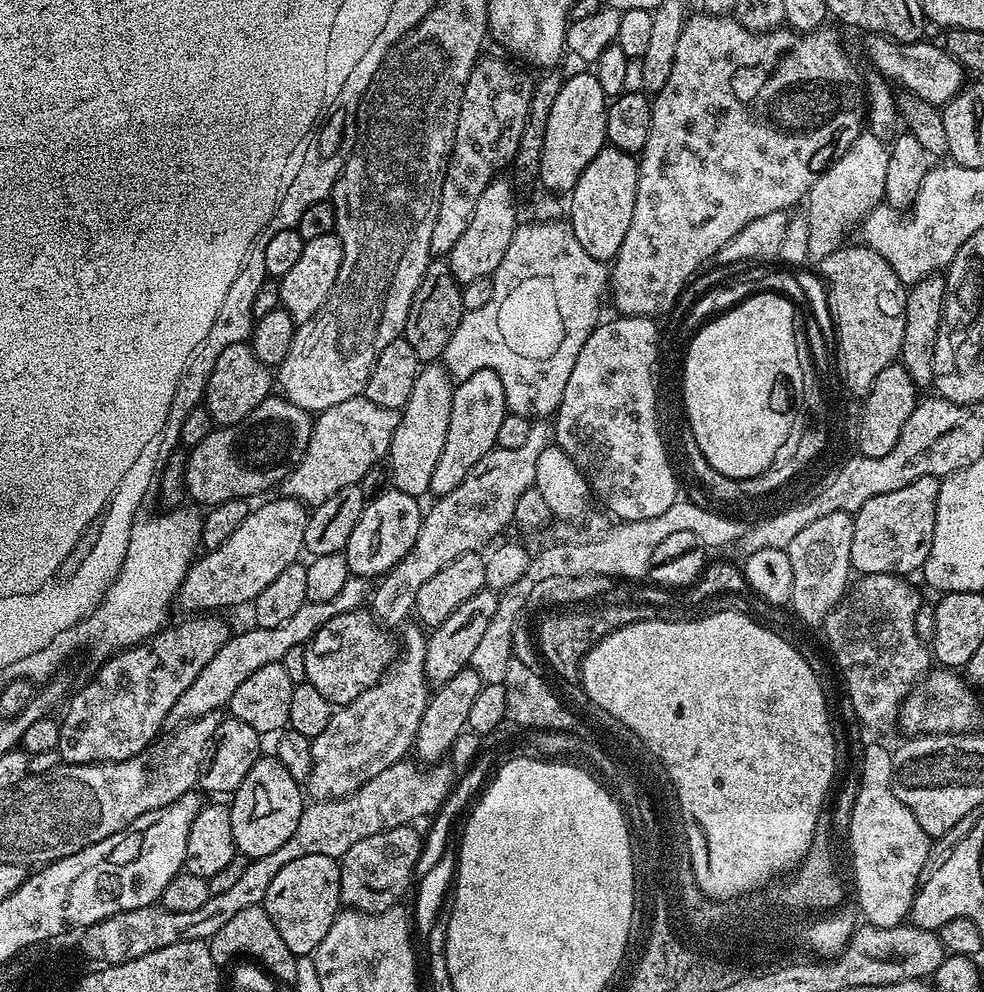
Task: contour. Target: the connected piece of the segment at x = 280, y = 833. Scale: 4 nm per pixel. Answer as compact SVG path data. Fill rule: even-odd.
M272 754L261 755L254 762L250 774L242 778L231 800L236 851L249 858L265 856L278 850L278 846L282 846L282 842L294 834L294 826L298 826L298 818L306 807L306 796L301 785L290 778L286 766L282 766L282 762Z

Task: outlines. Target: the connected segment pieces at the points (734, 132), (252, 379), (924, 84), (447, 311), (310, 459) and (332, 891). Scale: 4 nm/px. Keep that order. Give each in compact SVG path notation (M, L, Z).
M728 14L699 15L689 15L685 19L682 38L678 38L678 51L674 54L674 70L670 70L666 86L662 86L662 90L655 93L652 100L650 138L646 138L646 146L638 156L640 173L638 194L634 198L634 218L630 218L630 230L626 230L626 238L622 238L622 246L610 268L610 296L612 292L612 304L621 316L660 318L663 312L670 311L672 307L675 309L681 292L709 263L707 260L711 256L712 259L719 257L722 246L726 246L726 242L730 242L730 238L734 238L734 234L738 234L742 226L750 226L754 218L763 218L765 214L775 212L788 212L799 200L801 203L814 186L816 177L831 164L837 154L847 151L866 124L866 100L858 83L858 72L856 76L839 38L831 32L831 27L802 33L791 30L751 32Z
M251 343L230 345L215 353L213 372L205 386L202 404L207 408L213 425L237 424L245 420L263 400L268 399L273 388L273 373L269 365L258 362Z
M875 34L869 35L867 40L871 67L893 85L901 84L899 87L903 91L913 92L926 102L943 106L955 98L966 83L966 69L949 52L944 51L939 43L899 44L896 40L889 40L887 36Z
M433 259L429 261L426 274L411 299L410 313L407 315L402 338L410 343L422 364L433 363L443 357L454 330L460 325L463 313L461 285L454 278L447 261Z
M363 395L330 406L317 415L303 458L280 485L281 495L315 506L343 487L359 483L371 466L387 457L399 421L397 409L380 407Z
M322 854L294 858L290 866L282 866L282 870L278 870L274 882L270 882L270 890L266 890L262 906L268 911L278 934L282 934L282 942L290 946L293 954L298 958L312 956L342 908L339 863L333 857Z

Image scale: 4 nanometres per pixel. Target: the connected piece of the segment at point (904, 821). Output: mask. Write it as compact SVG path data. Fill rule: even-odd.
M883 744L866 747L860 760L861 770L858 773L860 785L854 792L857 801L856 813L853 817L852 834L856 849L856 869L860 880L858 891L860 903L859 915L874 927L898 927L909 919L912 900L922 883L920 875L922 866L928 857L930 837L918 826L918 818L910 814L910 810L894 794L892 789L892 752Z

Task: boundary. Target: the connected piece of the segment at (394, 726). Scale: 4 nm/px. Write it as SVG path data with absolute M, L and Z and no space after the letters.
M419 627L407 628L403 629L404 644L402 640L396 659L392 661L383 678L370 686L370 690L358 694L354 702L337 707L324 731L312 740L312 765L306 781L306 792L313 801L340 800L343 796L354 794L362 786L366 786L370 778L378 778L382 770L394 766L413 751L418 722L422 722L422 714L426 710L430 695L430 685L424 676L428 637Z

